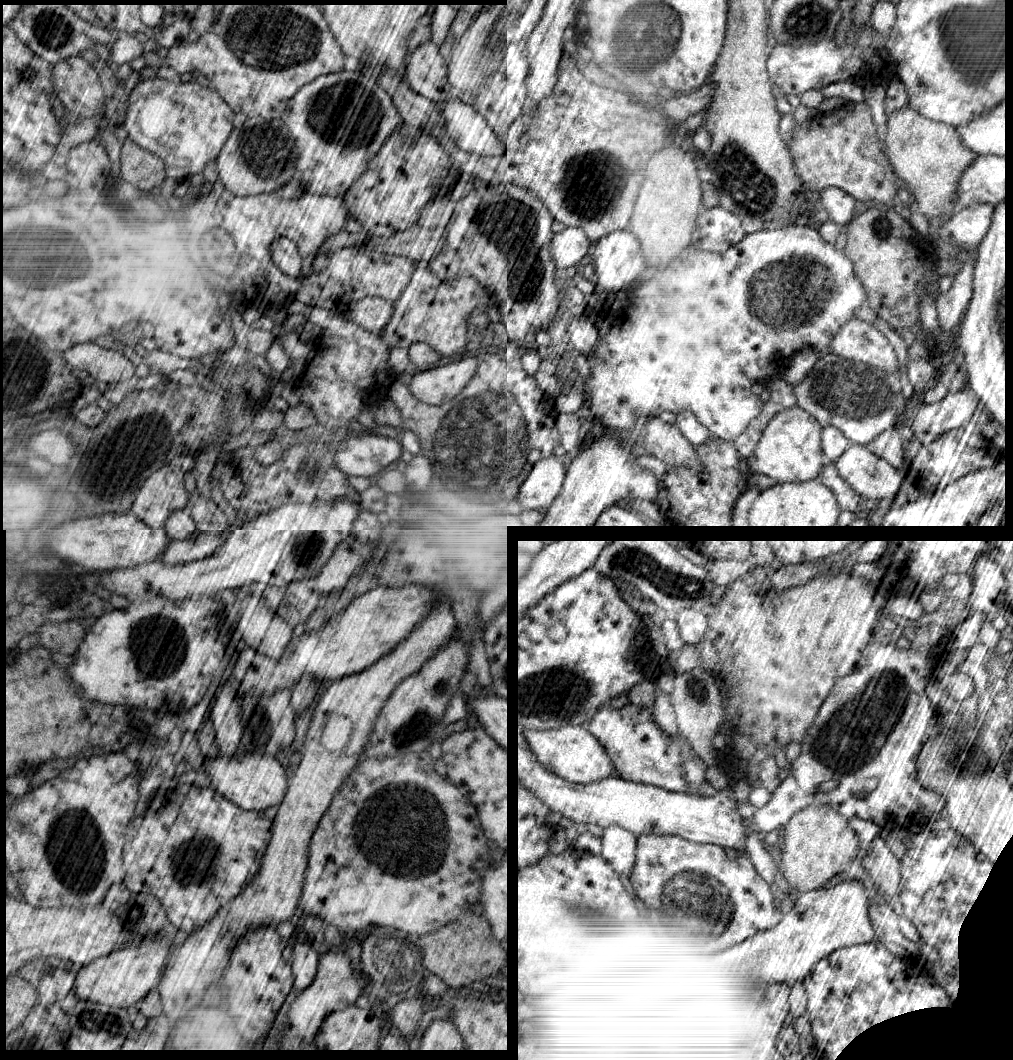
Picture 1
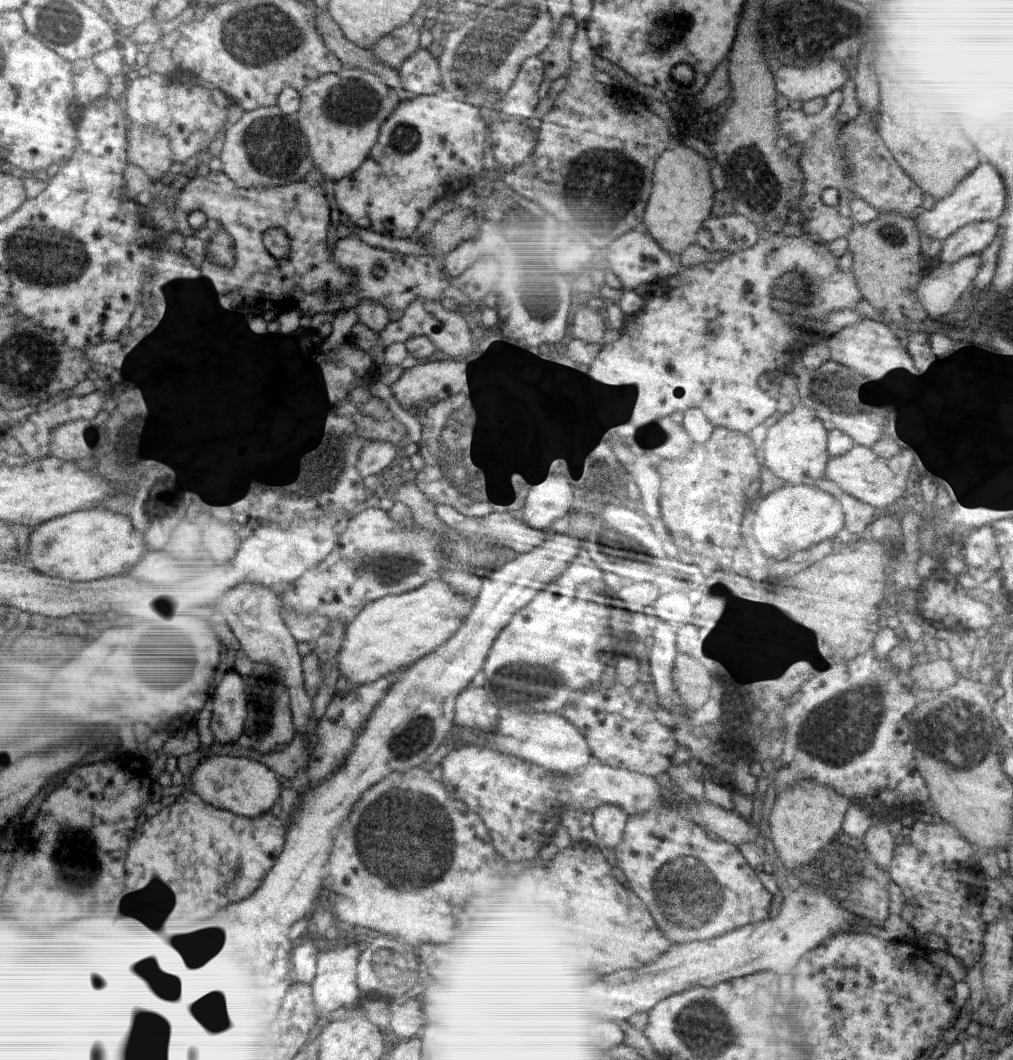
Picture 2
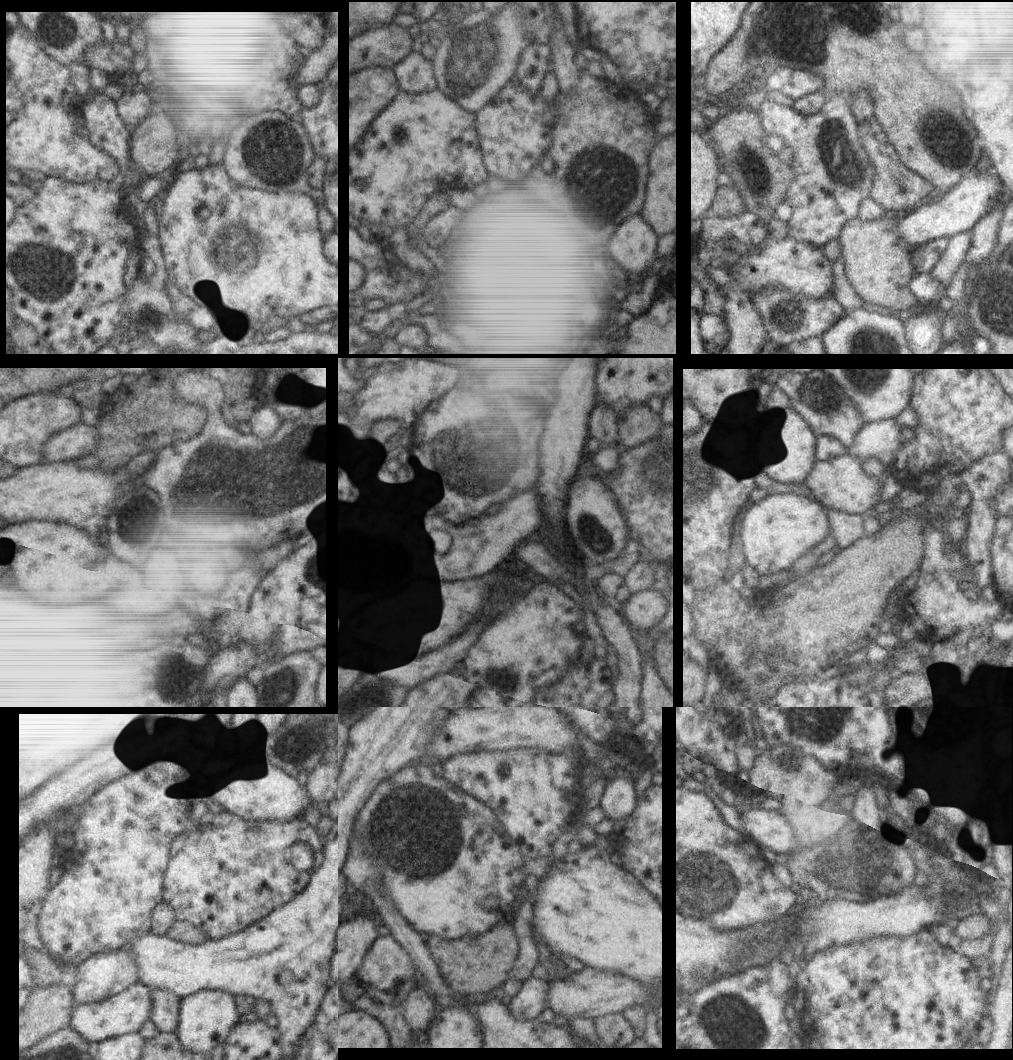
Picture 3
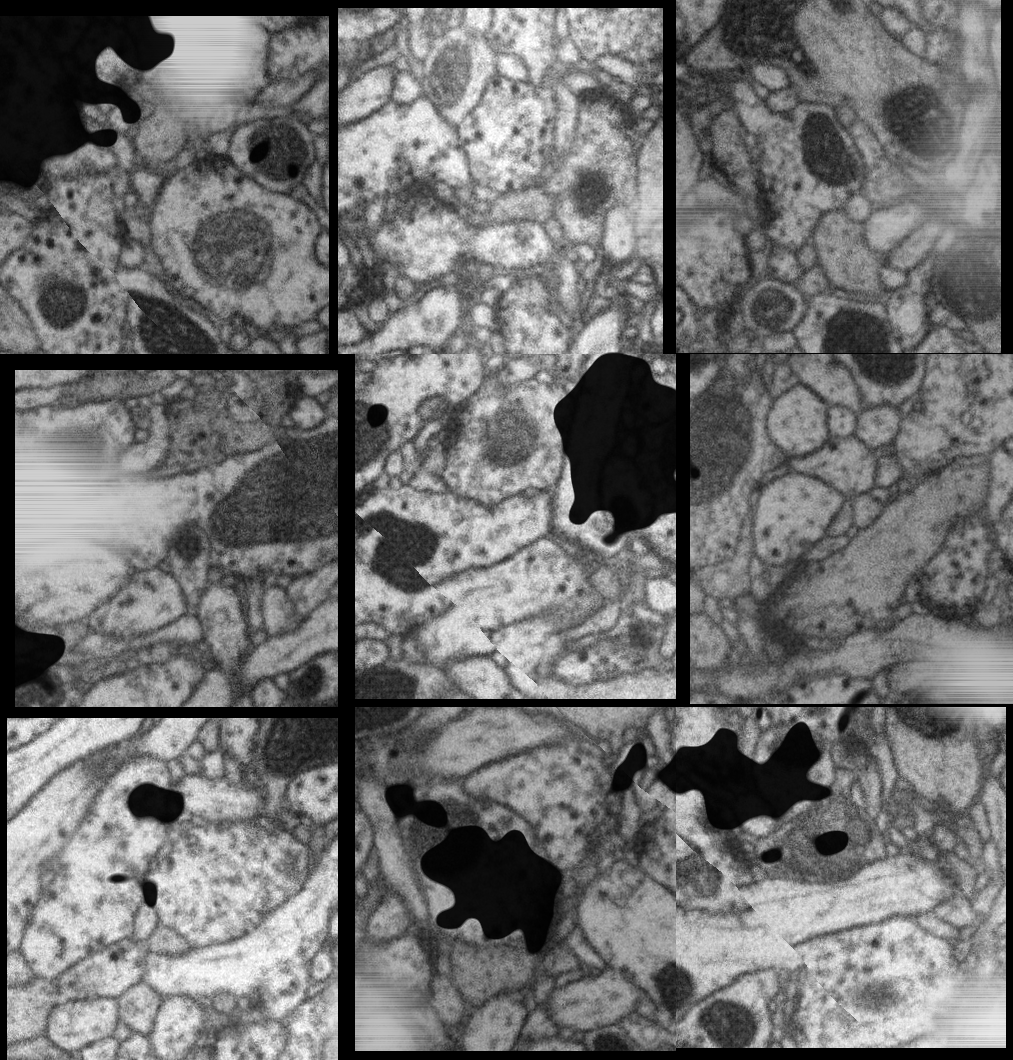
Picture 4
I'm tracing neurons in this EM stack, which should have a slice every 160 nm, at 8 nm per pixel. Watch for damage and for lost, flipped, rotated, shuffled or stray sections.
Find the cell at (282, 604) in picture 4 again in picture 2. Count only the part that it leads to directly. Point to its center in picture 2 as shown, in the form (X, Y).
(221, 543)

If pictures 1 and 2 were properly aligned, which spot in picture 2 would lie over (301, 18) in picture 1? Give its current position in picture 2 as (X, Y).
(298, 13)

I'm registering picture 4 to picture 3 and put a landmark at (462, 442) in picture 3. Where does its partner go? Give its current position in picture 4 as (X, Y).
(489, 425)

